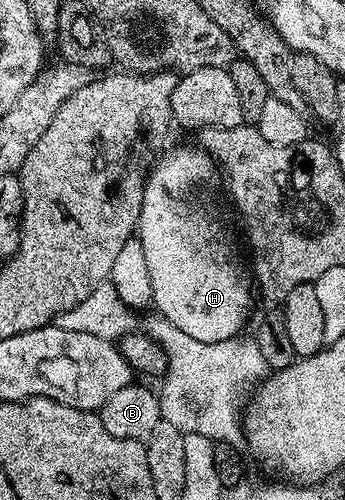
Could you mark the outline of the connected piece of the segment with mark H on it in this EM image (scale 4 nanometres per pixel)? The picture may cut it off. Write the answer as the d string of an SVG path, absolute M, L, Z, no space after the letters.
M200 146L193 147L177 147L174 151L169 151L157 164L153 167L153 172L143 179L141 192L143 193L143 201L141 202L141 212L139 213L139 221L135 232L136 238L141 240L143 245L143 257L147 257L147 273L151 273L151 293L153 294L152 306L167 321L171 321L171 325L175 325L175 329L183 329L183 333L187 333L187 337L195 337L195 341L203 341L204 343L214 343L215 341L227 341L228 339L238 338L242 334L241 331L245 327L245 322L249 319L249 310L253 307L253 295L255 299L255 287L251 282L250 272L243 264L237 260L237 251L228 243L227 240L221 239L221 223L205 208L205 203L201 200L201 194L204 193L205 187L209 187L213 183L213 178L219 175L218 164L213 162L211 156L206 151L202 151Z

